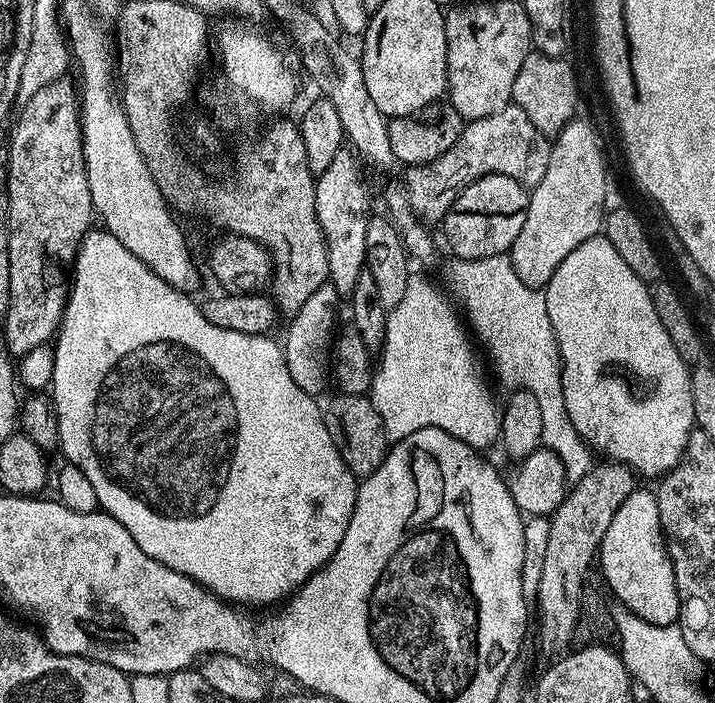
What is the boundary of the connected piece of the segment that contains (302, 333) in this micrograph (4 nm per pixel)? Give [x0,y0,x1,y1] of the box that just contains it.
[283,282,338,396]

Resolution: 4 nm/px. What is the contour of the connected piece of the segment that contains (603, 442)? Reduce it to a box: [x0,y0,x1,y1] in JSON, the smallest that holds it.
[543,234,696,477]

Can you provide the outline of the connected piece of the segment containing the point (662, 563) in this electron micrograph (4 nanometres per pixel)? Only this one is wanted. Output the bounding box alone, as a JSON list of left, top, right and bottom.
[598,487,680,625]

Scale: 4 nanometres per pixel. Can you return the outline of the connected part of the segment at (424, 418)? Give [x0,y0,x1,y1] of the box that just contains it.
[370,278,492,449]

